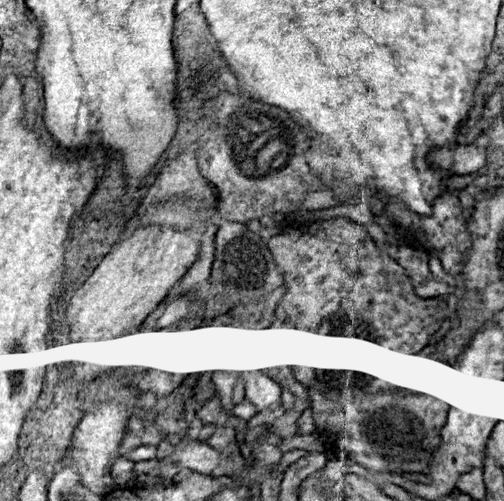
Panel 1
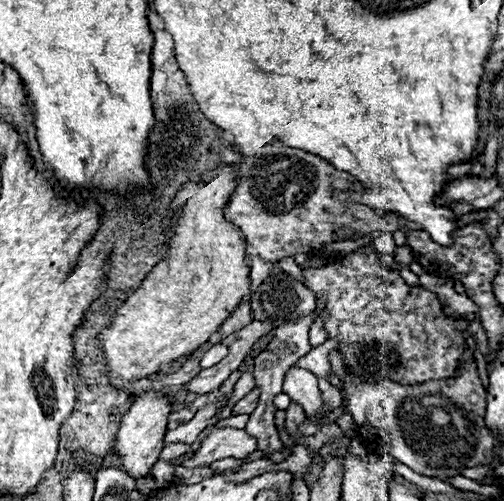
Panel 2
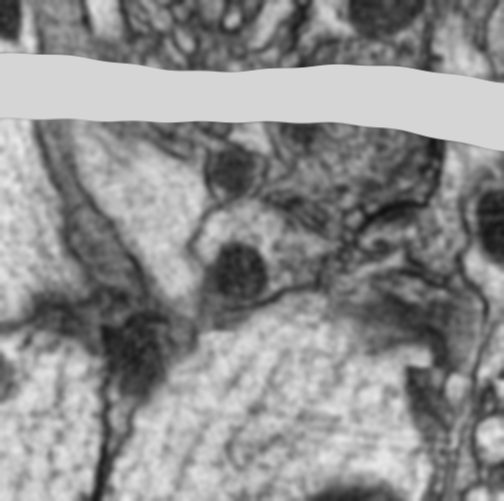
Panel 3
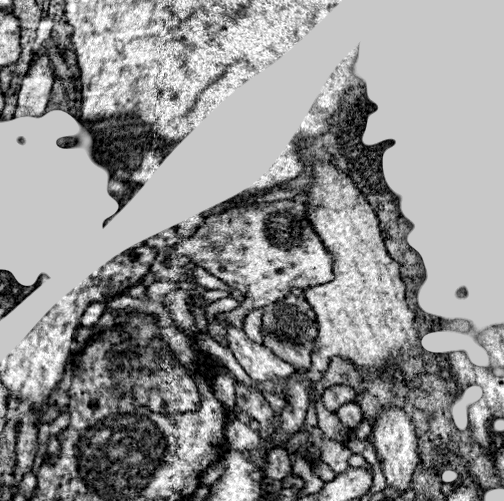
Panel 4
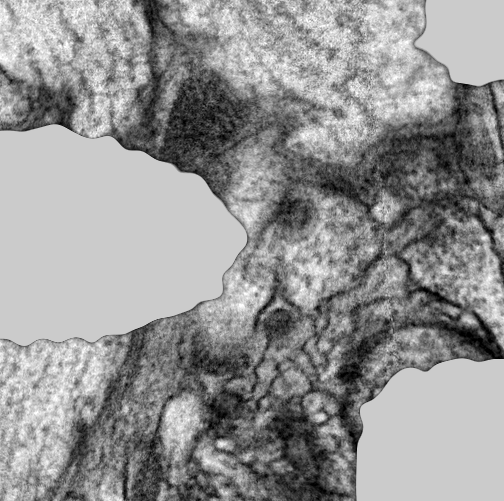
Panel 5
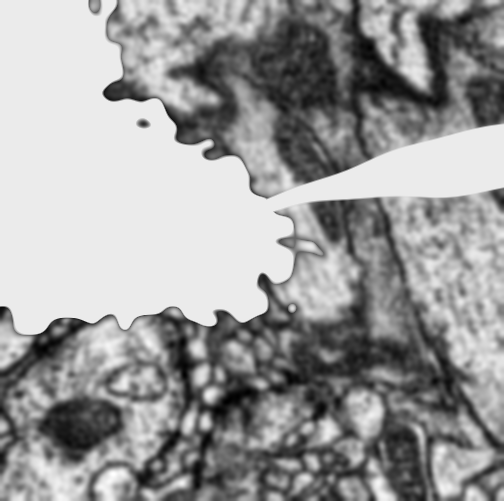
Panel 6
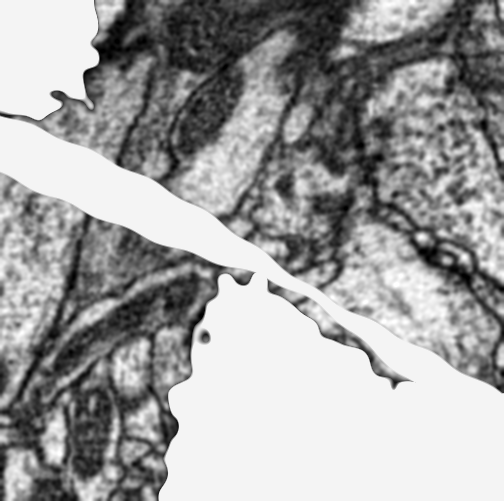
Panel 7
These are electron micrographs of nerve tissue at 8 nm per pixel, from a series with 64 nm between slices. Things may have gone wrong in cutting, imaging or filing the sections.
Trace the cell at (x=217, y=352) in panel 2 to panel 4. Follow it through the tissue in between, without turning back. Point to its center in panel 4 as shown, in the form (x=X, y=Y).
(x=349, y=416)

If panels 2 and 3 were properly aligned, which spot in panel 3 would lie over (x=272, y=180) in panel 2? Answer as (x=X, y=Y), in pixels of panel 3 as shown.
(x=227, y=274)

